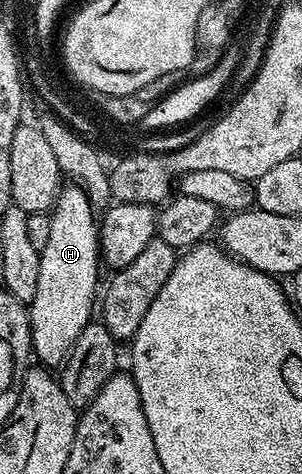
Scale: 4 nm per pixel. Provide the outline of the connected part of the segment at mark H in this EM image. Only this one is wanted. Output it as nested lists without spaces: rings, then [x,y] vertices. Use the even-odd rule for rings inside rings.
[[[79,185],[64,186],[59,192],[55,206],[49,214],[49,242],[45,249],[39,252],[40,273],[37,277],[37,293],[31,298],[29,314],[31,316],[31,350],[34,358],[42,366],[55,369],[71,354],[77,337],[81,337],[81,329],[92,322],[91,310],[97,307],[97,288],[99,283],[99,267],[101,256],[99,254],[99,225],[97,211],[92,206],[91,199]]]

